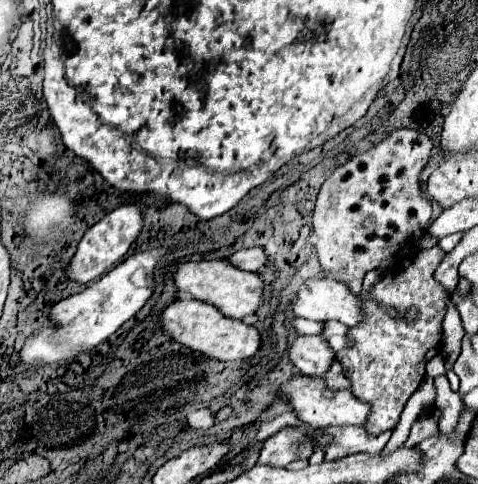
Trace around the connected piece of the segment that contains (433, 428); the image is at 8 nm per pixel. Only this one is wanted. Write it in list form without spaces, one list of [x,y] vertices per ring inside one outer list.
[[[431,413],[431,415],[425,415],[425,417],[421,417],[421,419],[417,419],[413,423],[411,433],[409,433],[409,439],[407,439],[407,445],[409,447],[415,447],[419,441],[423,441],[425,437],[429,437],[433,433],[437,433],[437,419]]]

